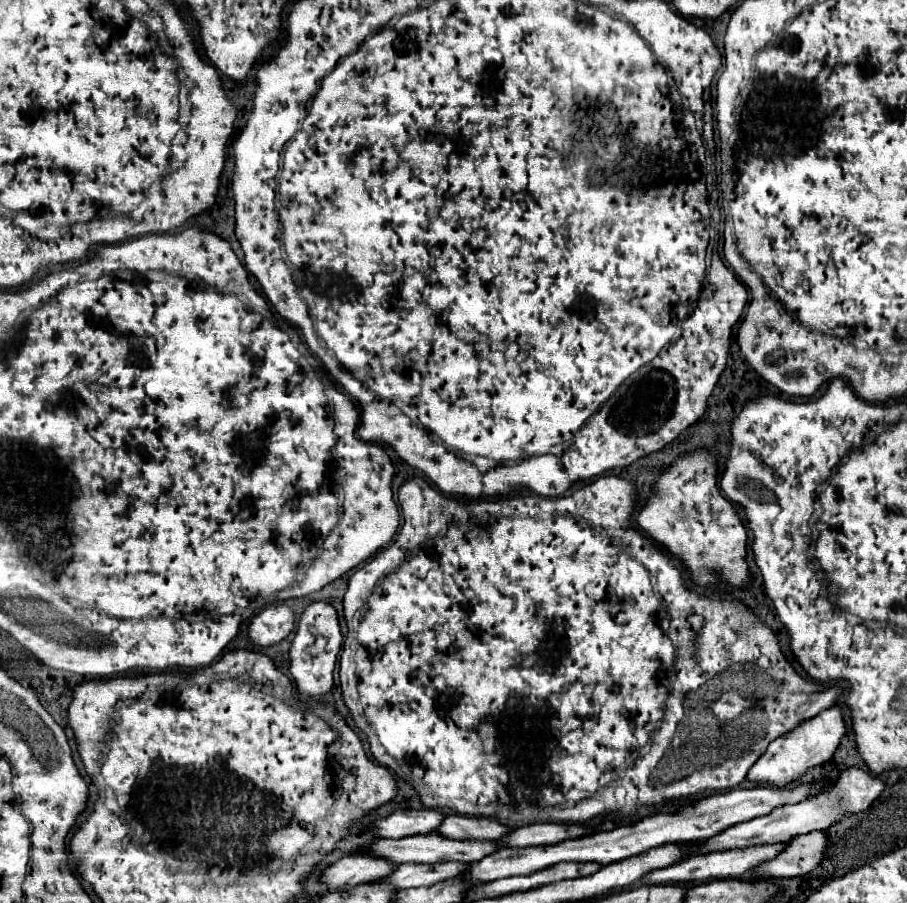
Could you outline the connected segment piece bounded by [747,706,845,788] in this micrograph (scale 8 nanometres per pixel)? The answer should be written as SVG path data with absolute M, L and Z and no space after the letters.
M833 706L825 712L821 712L819 716L815 716L813 720L803 722L799 728L795 728L787 736L773 740L769 744L767 752L749 770L747 780L757 782L757 784L769 784L769 786L773 784L775 788L785 788L785 786L801 780L801 776L809 768L827 764L833 758L843 734L845 734L845 722L843 722L843 716L841 716L841 708Z

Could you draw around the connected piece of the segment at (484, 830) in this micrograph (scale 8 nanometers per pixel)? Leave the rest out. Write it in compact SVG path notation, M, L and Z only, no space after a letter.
M449 814L441 822L441 828L437 828L437 834L449 836L449 838L459 838L459 840L499 840L509 830L511 828L499 824L497 820Z

